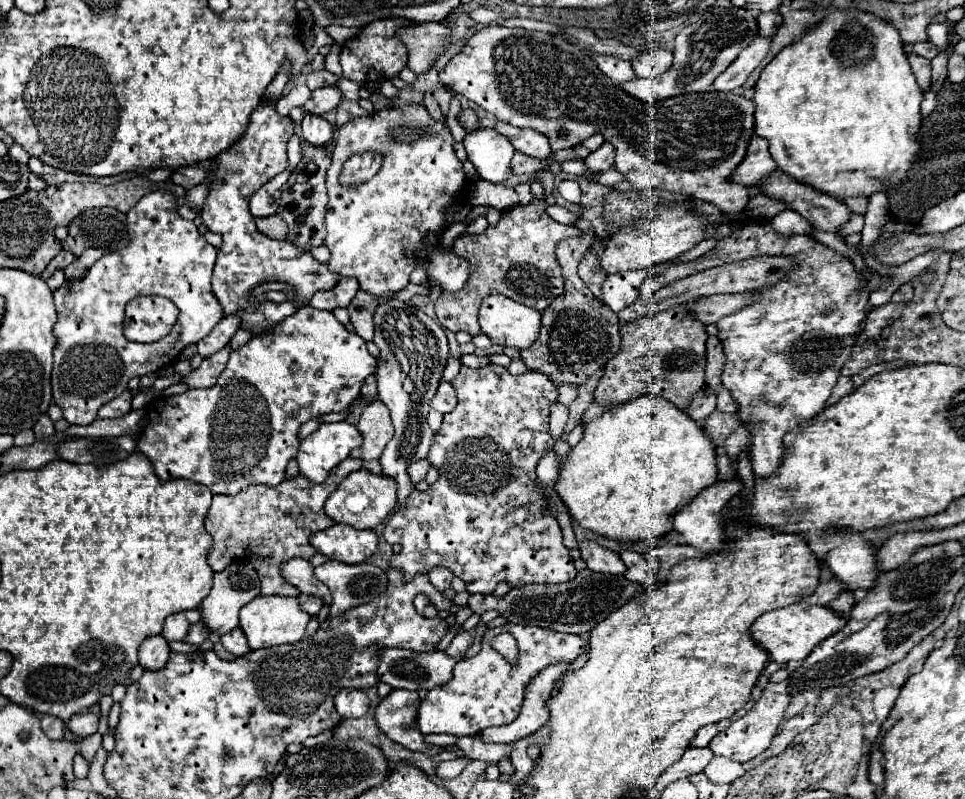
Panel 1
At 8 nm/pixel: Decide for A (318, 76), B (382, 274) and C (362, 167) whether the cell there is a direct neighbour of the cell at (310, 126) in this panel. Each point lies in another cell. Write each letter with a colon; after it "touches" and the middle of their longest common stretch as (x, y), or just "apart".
A: apart
B: touches (334, 135)
C: apart

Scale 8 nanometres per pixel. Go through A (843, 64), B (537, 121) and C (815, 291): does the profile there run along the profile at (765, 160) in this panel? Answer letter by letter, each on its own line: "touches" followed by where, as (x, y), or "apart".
A: touches (768, 149)
B: touches (739, 165)
C: apart

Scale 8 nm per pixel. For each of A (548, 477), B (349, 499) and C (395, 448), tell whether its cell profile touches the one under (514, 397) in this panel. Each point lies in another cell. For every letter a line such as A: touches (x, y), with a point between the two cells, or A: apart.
A: touches (537, 464)
B: touches (391, 512)
C: touches (431, 445)

